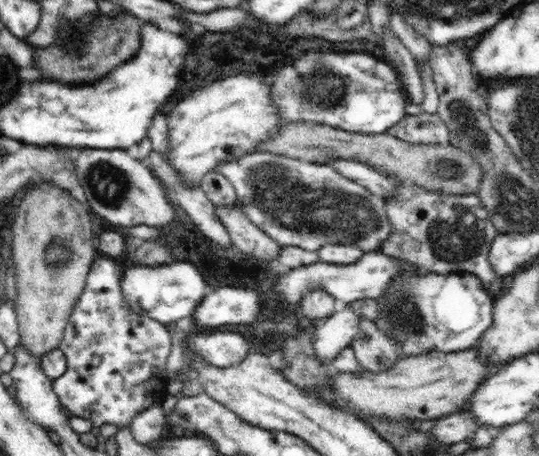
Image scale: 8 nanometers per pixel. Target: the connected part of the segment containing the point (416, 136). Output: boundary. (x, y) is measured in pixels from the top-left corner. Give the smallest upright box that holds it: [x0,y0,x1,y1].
[387,114,449,144]

